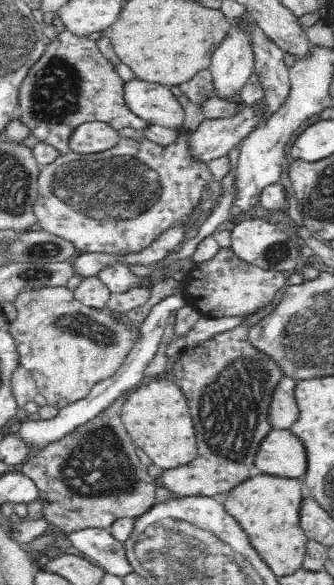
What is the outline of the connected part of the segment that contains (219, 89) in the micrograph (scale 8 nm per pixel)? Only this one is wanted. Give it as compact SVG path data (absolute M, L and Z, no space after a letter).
M236 20L227 38L211 55L209 70L212 76L212 91L216 98L231 100L253 74L253 51L249 36Z

